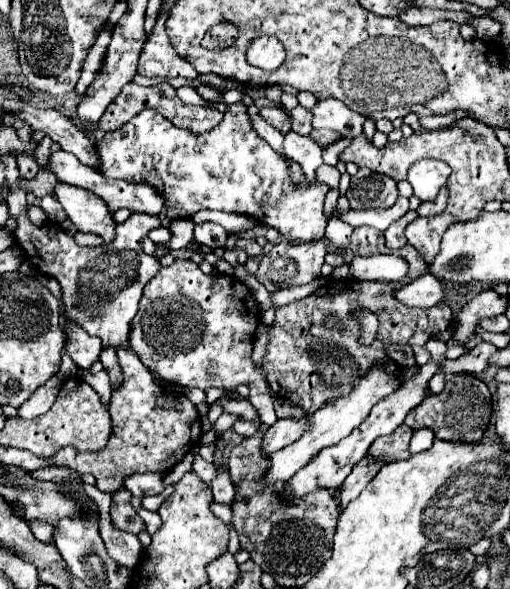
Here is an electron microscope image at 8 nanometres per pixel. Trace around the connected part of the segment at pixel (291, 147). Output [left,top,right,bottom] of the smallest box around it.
[284,131,322,183]

